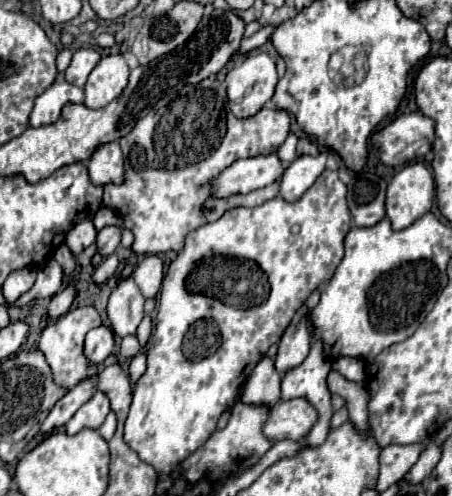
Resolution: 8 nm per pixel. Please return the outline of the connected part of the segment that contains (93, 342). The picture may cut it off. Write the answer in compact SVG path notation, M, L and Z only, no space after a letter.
M101 325L101 327L87 333L85 355L91 363L95 363L95 365L103 363L113 353L113 347L115 347L115 337L109 327Z

